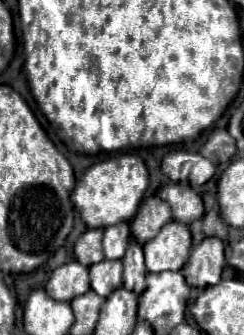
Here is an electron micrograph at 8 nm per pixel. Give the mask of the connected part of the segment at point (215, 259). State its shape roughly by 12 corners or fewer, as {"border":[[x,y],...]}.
{"border":[[203,239],[189,255],[183,275],[191,287],[221,281],[225,247]]}

